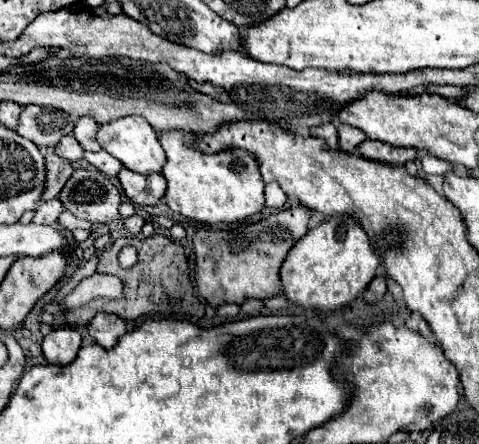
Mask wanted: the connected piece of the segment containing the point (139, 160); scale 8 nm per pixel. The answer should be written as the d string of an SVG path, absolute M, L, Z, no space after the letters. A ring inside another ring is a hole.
M126 116L126 118L106 122L106 124L100 126L96 138L106 152L116 156L132 172L138 172L138 174L160 172L164 162L166 162L164 150L158 142L158 134L154 132L154 128L142 116Z

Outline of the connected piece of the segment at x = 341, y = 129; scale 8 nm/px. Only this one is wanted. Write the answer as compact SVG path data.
M340 124L338 126L338 142L340 142L340 150L344 152L350 152L350 150L356 150L362 142L366 140L366 134L354 126L346 126L346 124Z

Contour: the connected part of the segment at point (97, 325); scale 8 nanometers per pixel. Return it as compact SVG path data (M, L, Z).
M96 314L88 324L90 336L106 350L114 348L118 344L118 338L126 334L126 322L116 314Z

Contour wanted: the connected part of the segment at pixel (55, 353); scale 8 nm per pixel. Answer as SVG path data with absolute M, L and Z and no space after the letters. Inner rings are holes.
M56 328L48 336L44 336L42 352L50 364L68 366L76 358L82 344L82 336L72 328Z

